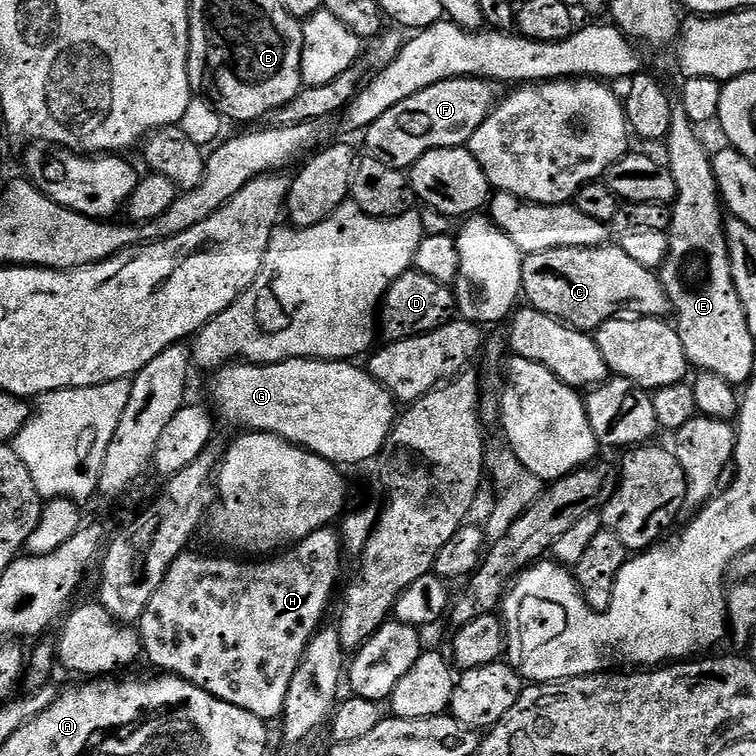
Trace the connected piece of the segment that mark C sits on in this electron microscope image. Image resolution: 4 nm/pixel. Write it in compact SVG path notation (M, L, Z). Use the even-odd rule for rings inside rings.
M609 242L600 248L559 248L545 252L529 252L522 266L522 296L533 308L556 320L563 320L582 332L595 333L608 320L617 318L664 318L672 312L672 303L659 275L653 269L634 262L623 246Z

